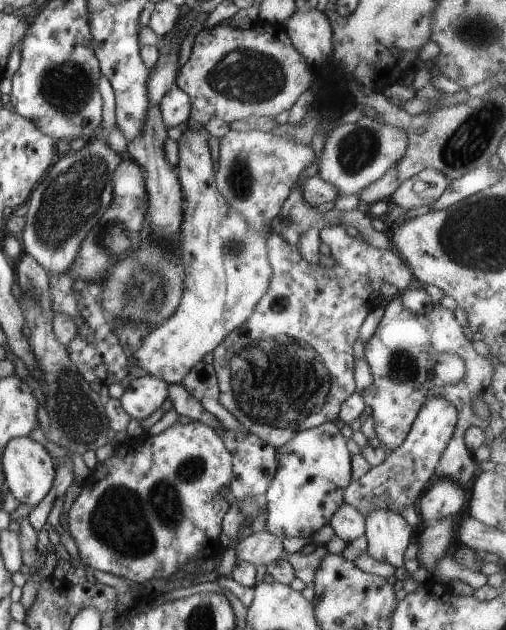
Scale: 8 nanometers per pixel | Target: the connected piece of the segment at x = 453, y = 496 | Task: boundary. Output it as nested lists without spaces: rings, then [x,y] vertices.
[[[435,479],[429,489],[417,499],[417,511],[427,523],[433,520],[457,517],[467,497],[461,484],[448,479]]]

